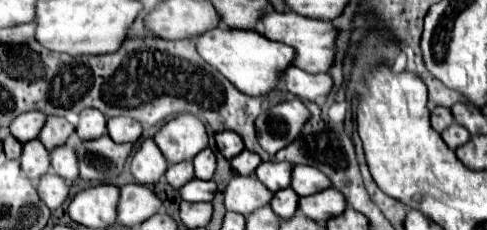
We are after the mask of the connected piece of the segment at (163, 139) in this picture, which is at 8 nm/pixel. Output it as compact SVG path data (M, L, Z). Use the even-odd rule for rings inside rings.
M181 115L165 123L155 133L155 143L163 151L167 163L175 165L181 161L193 161L193 157L203 151L209 143L205 125L197 117Z

